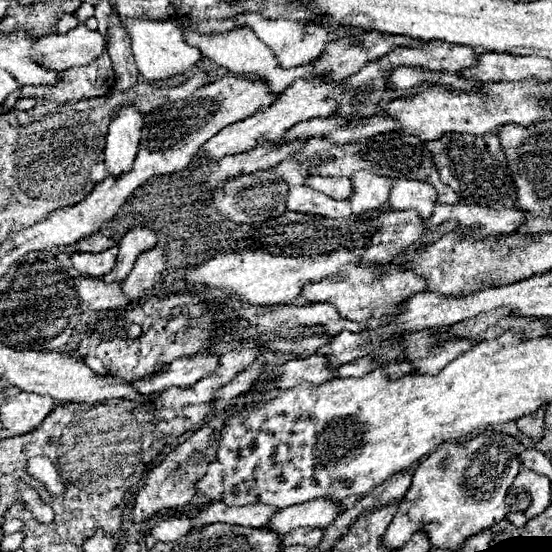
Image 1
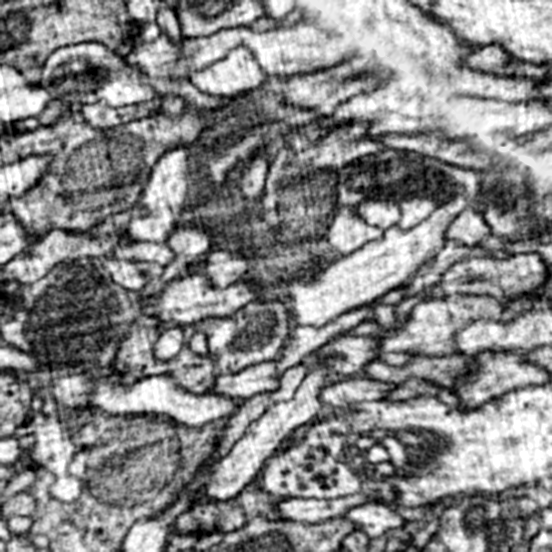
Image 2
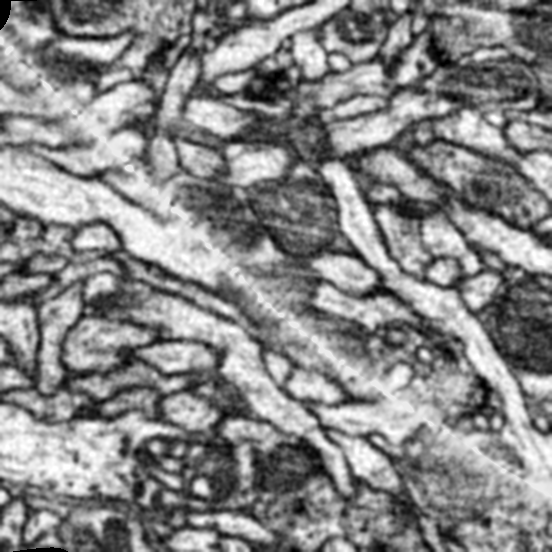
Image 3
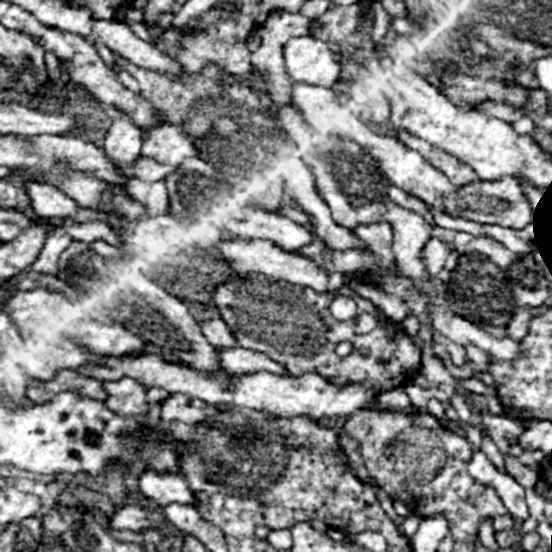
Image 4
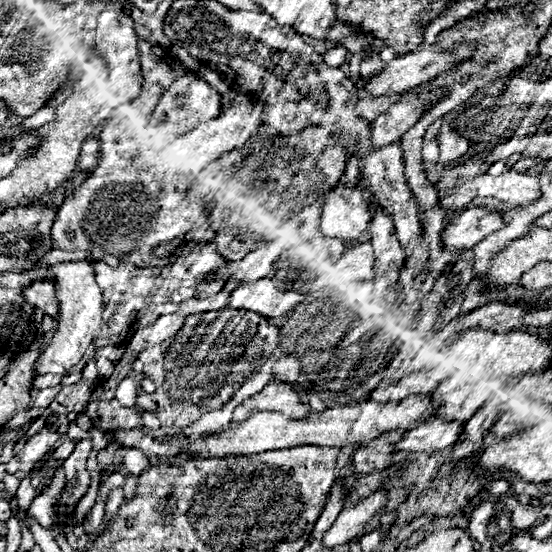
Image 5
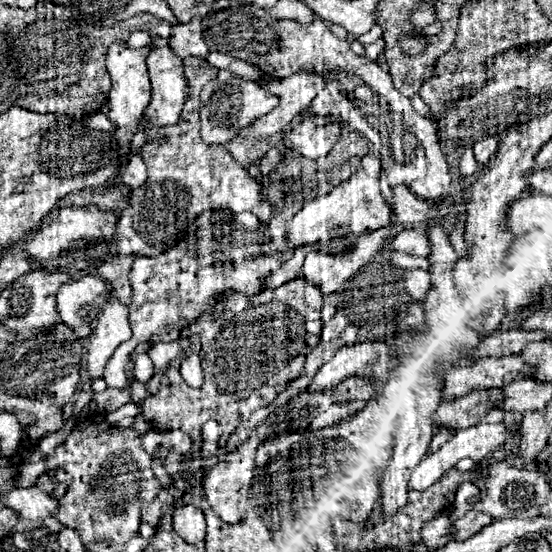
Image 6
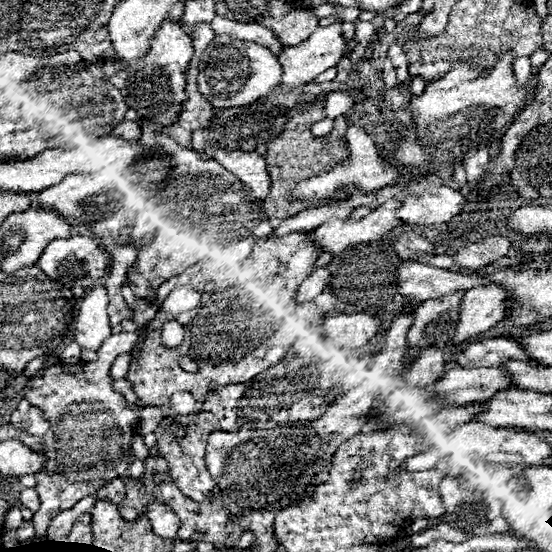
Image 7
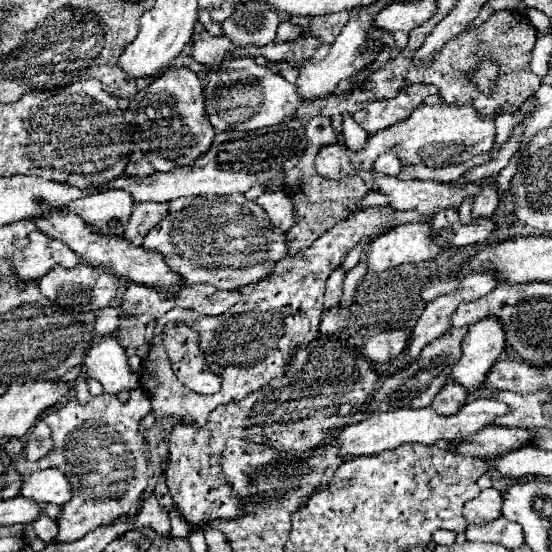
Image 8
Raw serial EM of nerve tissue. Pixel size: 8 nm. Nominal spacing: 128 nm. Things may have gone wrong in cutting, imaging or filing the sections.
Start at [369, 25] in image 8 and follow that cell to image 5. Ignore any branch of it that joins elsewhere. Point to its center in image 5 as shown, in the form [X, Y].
[242, 116]

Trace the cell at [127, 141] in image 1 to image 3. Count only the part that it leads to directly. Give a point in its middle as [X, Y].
[440, 237]

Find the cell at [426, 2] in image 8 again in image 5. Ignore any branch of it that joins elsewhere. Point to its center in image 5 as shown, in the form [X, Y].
[310, 14]

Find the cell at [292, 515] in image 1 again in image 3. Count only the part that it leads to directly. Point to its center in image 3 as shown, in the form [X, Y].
[185, 540]

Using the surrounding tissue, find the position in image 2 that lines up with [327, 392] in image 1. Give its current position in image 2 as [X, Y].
[349, 412]

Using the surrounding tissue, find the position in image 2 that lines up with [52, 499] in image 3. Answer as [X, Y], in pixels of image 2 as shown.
[534, 498]

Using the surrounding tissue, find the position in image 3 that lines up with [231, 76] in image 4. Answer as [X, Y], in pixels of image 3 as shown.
[263, 123]

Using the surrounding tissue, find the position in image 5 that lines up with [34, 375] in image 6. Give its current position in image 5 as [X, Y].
[1, 368]

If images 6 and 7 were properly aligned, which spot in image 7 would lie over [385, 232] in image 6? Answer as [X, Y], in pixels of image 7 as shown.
[366, 216]

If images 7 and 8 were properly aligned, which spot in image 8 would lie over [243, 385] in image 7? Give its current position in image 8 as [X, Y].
[249, 403]

